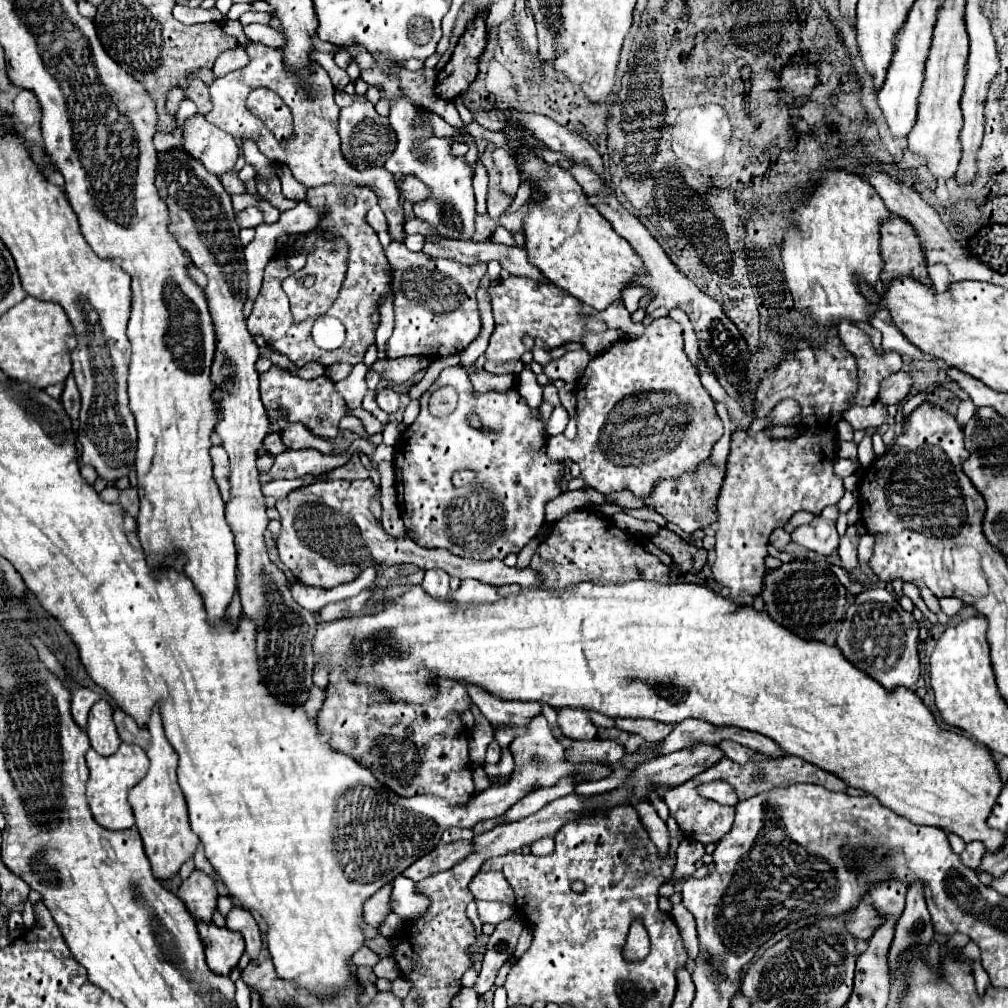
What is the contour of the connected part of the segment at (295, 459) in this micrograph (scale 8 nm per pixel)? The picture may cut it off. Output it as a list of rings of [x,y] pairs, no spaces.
[[[313,448],[309,450],[285,450],[275,456],[275,464],[267,473],[260,473],[261,485],[265,485],[275,478],[299,478],[305,474],[323,474],[347,462],[345,456],[325,456]]]

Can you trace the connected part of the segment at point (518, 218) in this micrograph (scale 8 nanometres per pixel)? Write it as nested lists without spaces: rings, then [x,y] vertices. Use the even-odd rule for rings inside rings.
[[[521,208],[515,214],[503,214],[501,216],[501,224],[509,230],[509,232],[523,232],[523,216],[525,216],[525,208]]]

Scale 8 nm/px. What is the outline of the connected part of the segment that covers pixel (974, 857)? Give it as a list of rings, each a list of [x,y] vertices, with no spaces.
[[[971,842],[967,844],[967,848],[961,852],[961,862],[965,862],[969,868],[977,870],[977,864],[981,862],[981,856],[985,854],[985,846],[983,842]]]

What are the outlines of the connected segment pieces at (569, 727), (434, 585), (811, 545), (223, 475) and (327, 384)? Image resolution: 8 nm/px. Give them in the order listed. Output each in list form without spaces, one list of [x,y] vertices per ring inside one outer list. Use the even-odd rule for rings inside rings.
[[[561,708],[557,724],[561,732],[571,740],[595,740],[599,730],[589,720],[589,712],[583,708]]]
[[[431,568],[425,572],[425,580],[423,580],[423,588],[425,592],[429,592],[431,596],[437,598],[447,598],[449,596],[449,574],[443,572],[441,568]]]
[[[815,516],[815,520],[807,526],[799,526],[791,534],[792,542],[805,546],[817,554],[831,556],[839,546],[839,536],[833,520],[823,520]]]
[[[213,446],[209,454],[213,460],[213,478],[221,490],[223,500],[229,500],[229,460],[225,456],[225,450],[221,446]]]
[[[271,366],[259,378],[261,378],[261,400],[269,410],[269,420],[273,422],[273,430],[281,432],[291,422],[303,422],[315,436],[321,438],[333,438],[339,432],[339,420],[345,416],[347,408],[327,376],[305,380],[293,372],[281,370],[279,366]],[[277,406],[287,408],[287,414],[279,416]]]

